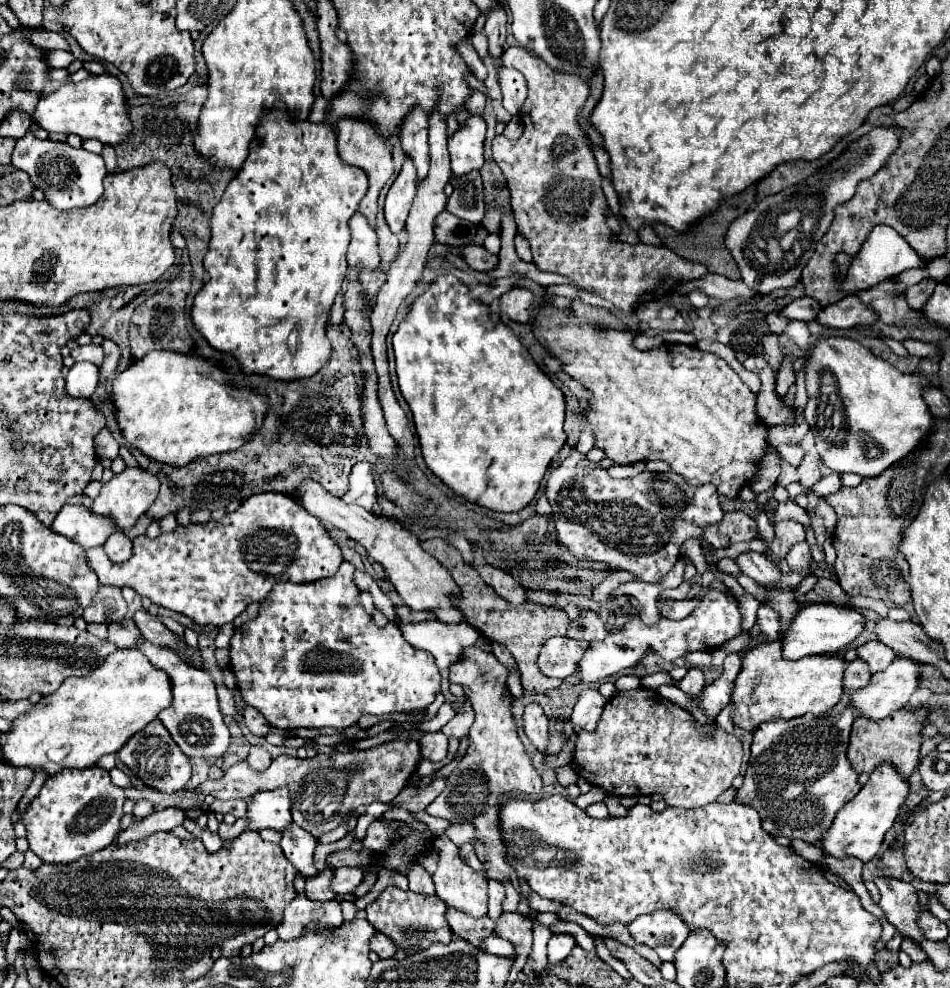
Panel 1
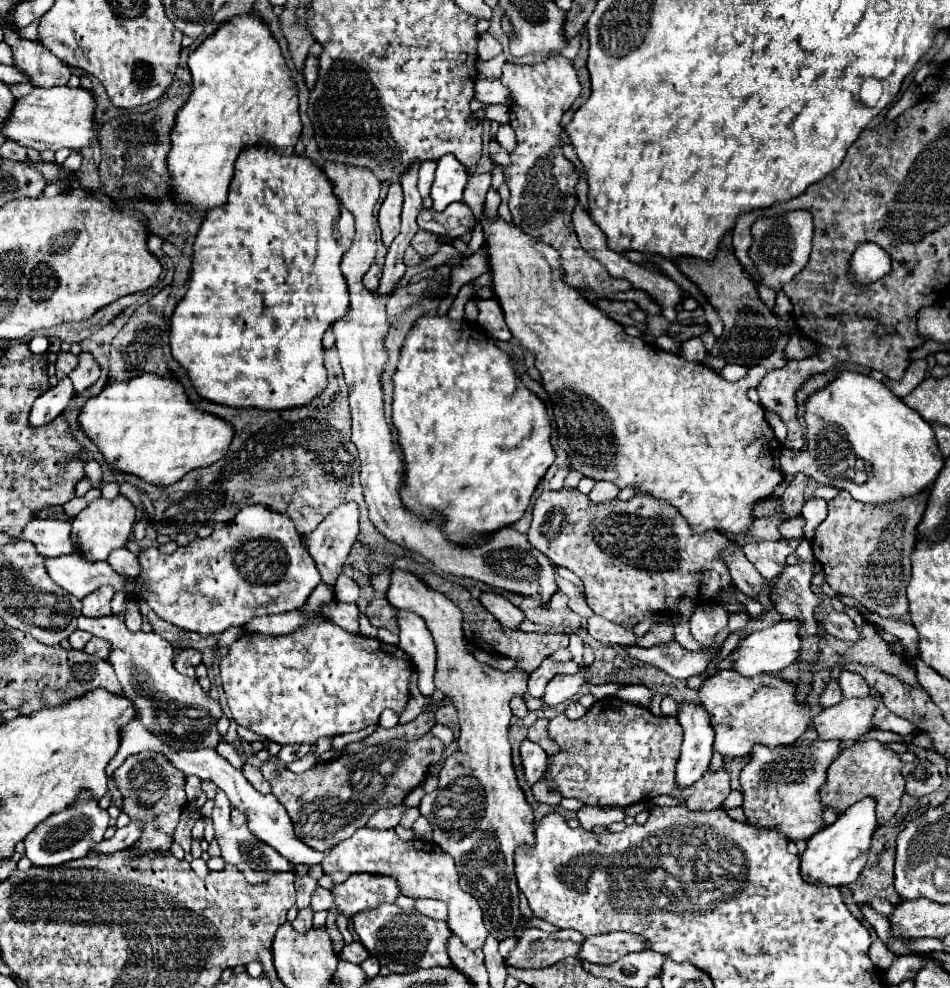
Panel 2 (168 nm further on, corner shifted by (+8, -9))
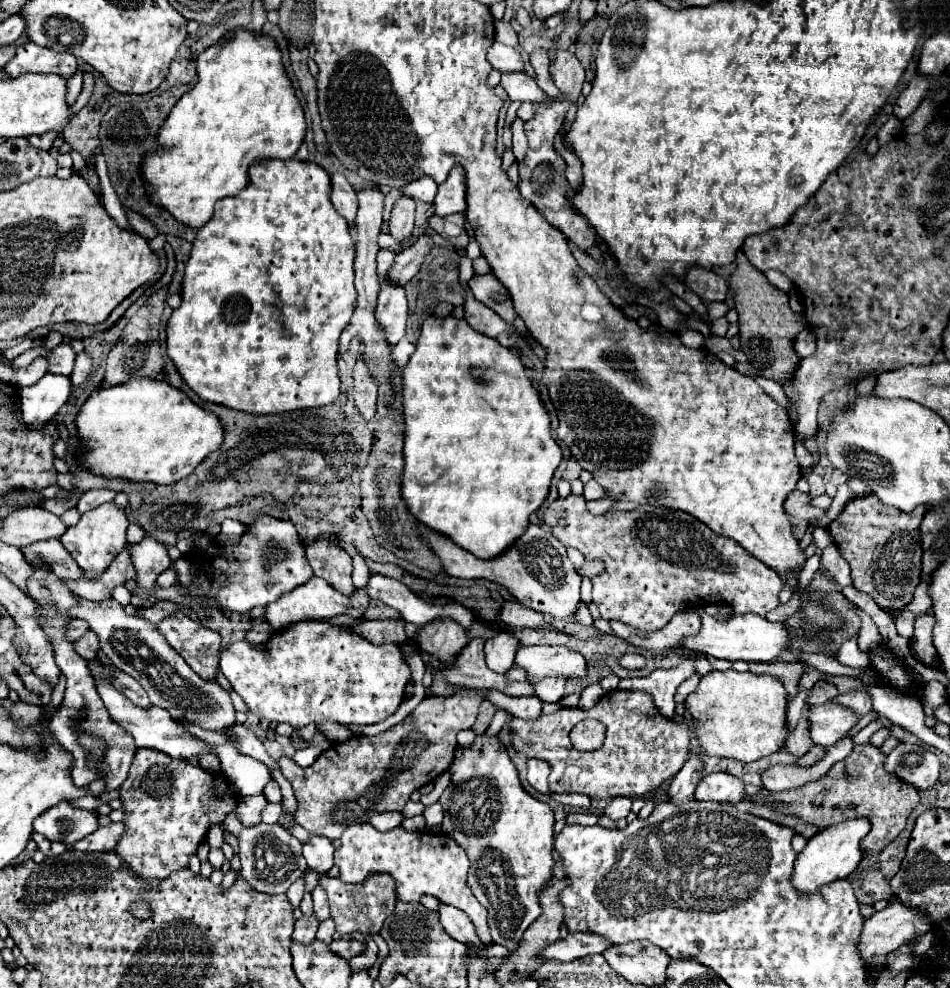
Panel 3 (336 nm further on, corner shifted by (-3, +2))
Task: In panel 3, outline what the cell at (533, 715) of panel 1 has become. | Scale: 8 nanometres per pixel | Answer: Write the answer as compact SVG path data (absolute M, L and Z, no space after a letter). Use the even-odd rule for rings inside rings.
M528 759L528 783L536 791L550 793L548 775L550 775L550 767L548 763L544 763L544 759Z

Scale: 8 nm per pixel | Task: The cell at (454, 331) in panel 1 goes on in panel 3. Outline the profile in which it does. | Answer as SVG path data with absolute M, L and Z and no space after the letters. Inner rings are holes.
M430 315L424 321L416 351L402 371L406 423L402 497L420 523L448 535L480 559L500 555L524 533L528 515L546 499L552 475L562 459L562 449L550 435L550 413L522 371L522 361L510 349L452 315Z

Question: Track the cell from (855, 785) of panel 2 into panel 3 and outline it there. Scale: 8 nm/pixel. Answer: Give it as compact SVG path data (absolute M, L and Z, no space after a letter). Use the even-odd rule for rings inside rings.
M866 743L862 747L856 747L848 759L834 763L832 771L828 771L824 779L816 779L816 783L806 783L796 791L780 791L780 793L762 791L756 797L746 797L746 799L766 803L766 805L770 805L772 801L796 805L794 809L784 809L782 813L798 815L802 821L814 823L820 829L828 825L836 825L844 819L870 817L872 829L862 841L862 849L864 853L876 853L906 827L908 815L918 805L916 787L908 783L900 783L900 779L892 777L890 771L884 771L884 759L886 755L878 747L874 747L872 743Z

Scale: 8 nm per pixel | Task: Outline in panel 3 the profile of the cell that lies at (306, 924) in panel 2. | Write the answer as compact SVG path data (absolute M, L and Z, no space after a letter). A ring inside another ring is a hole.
M316 915L310 917L300 917L296 921L296 929L294 929L294 939L298 939L300 943L310 943L312 939L316 939L316 931L318 931L318 919Z

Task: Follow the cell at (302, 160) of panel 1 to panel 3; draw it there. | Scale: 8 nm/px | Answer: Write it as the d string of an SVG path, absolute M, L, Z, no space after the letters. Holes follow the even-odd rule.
M260 159L254 161L248 169L250 181L246 189L242 189L236 197L224 197L214 207L214 217L200 227L196 235L190 259L186 263L186 275L182 283L182 305L174 309L168 325L166 325L166 349L174 365L178 367L182 379L188 387L202 399L220 403L246 413L284 413L294 409L308 407L324 407L334 403L340 395L340 377L338 377L338 337L342 329L348 325L356 307L356 289L354 289L354 241L350 235L350 227L346 219L332 207L330 193L332 181L330 173L310 161L282 161L282 159Z

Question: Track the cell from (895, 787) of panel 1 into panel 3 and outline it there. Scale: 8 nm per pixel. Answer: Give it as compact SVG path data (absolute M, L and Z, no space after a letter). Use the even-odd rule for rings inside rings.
M856 817L848 819L844 823L826 827L824 831L818 831L812 839L808 839L806 847L798 855L794 863L794 887L802 893L814 893L818 887L832 883L836 879L846 879L850 873L856 871L858 863L864 859L864 851L860 847L860 841L870 831L870 819L868 817Z

